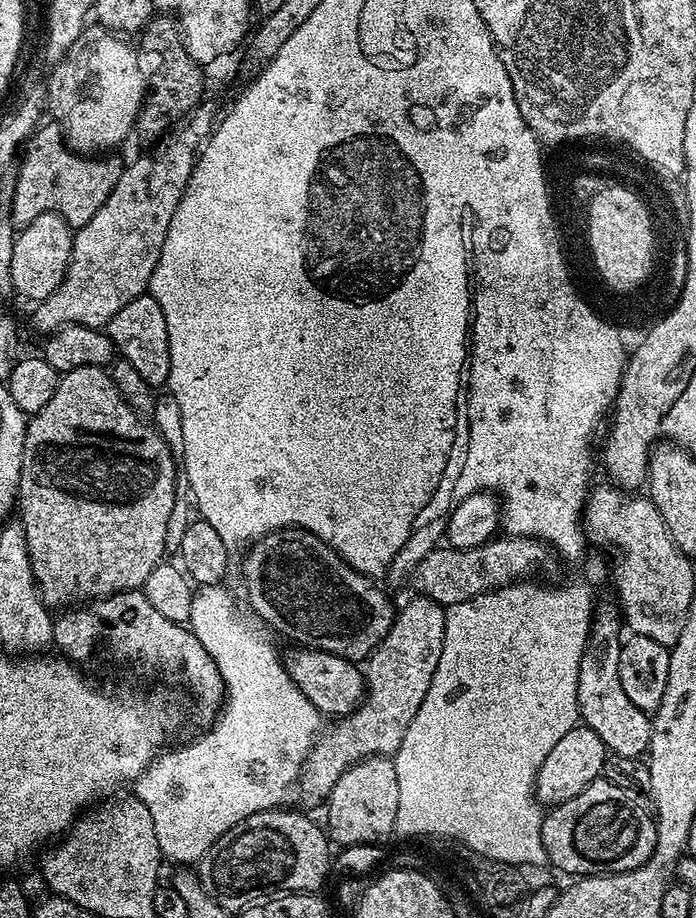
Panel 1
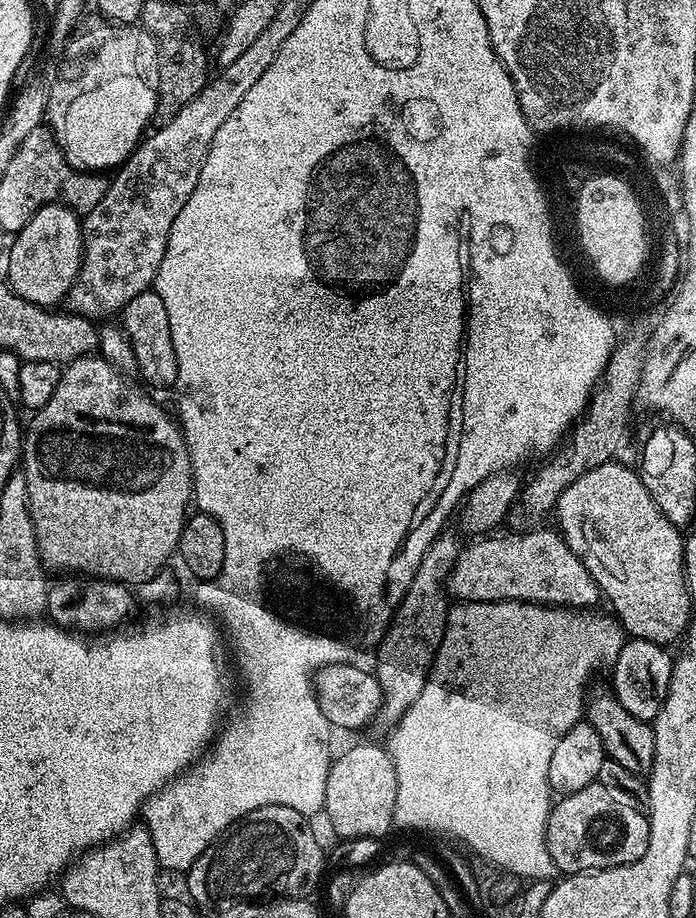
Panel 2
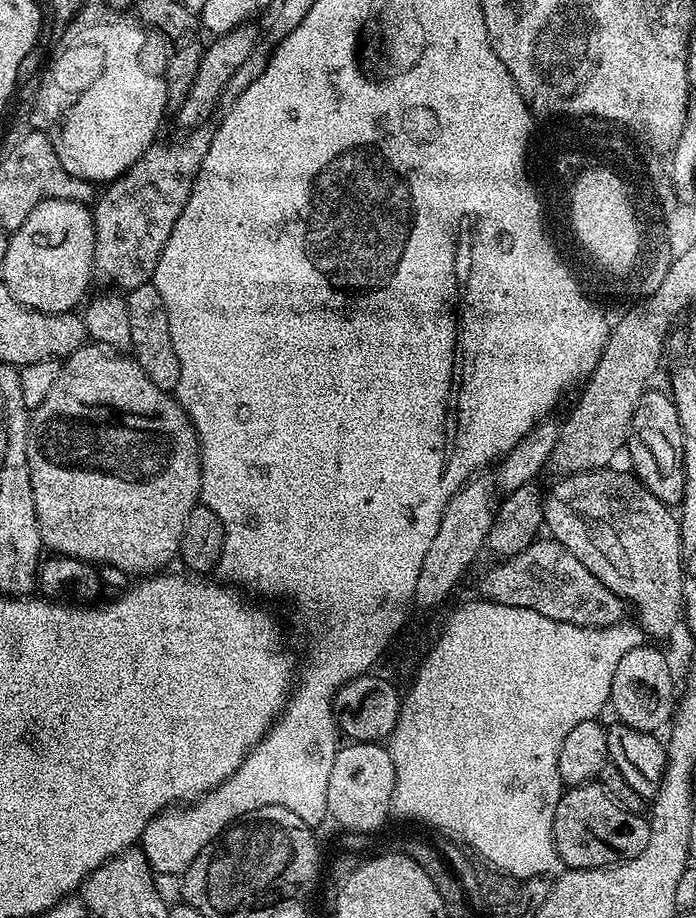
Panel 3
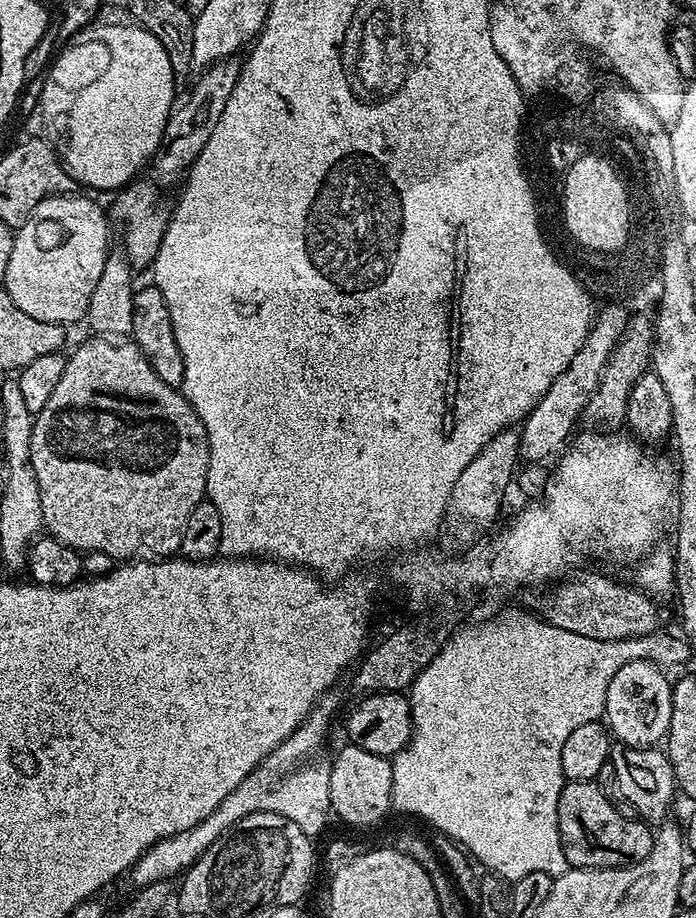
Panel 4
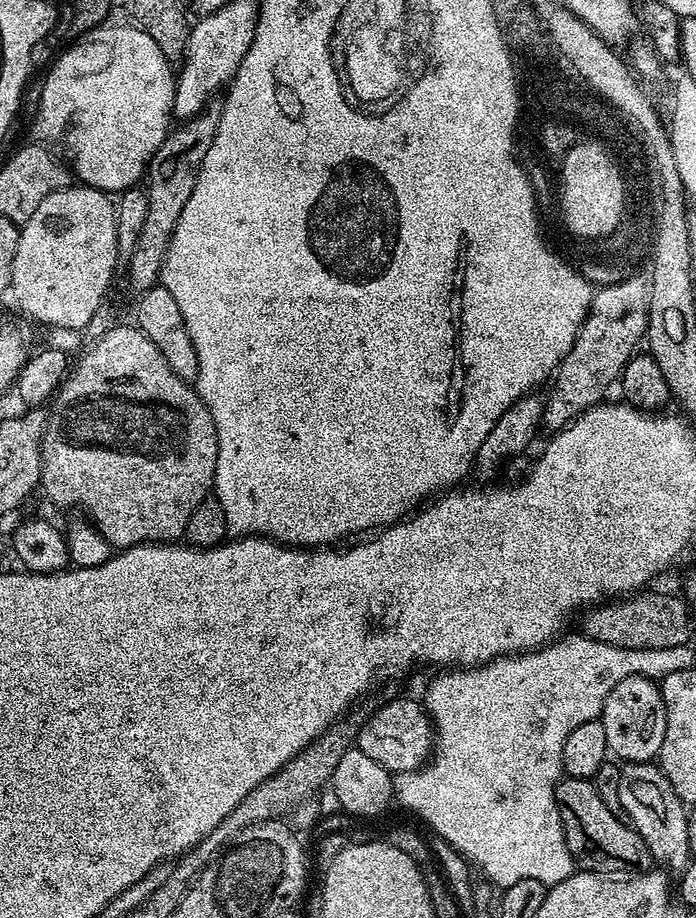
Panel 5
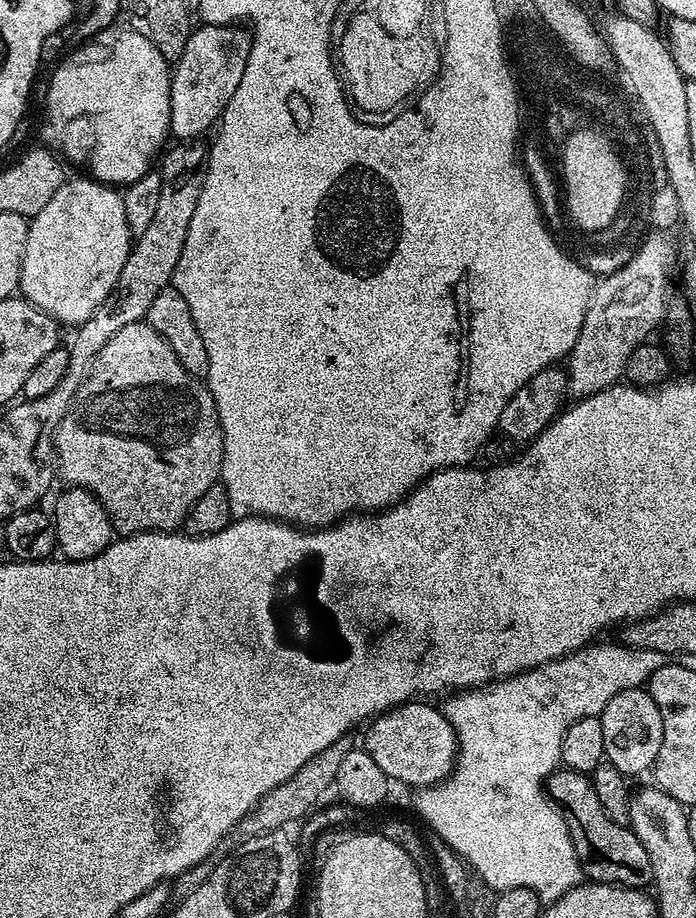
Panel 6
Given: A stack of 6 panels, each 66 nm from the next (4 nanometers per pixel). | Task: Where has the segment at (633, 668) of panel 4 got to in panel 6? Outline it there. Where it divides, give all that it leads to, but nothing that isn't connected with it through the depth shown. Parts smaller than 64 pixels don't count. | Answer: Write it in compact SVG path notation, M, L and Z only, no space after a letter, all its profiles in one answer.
M643 687L627 688L622 694L614 694L610 702L606 702L606 710L600 715L602 735L606 738L604 751L607 763L623 772L625 777L633 778L639 772L653 767L658 758L658 750L662 746L662 714L654 702L654 698Z

